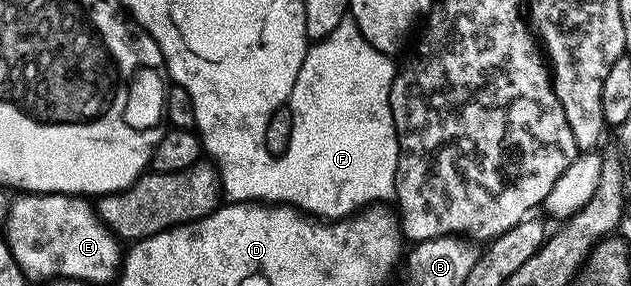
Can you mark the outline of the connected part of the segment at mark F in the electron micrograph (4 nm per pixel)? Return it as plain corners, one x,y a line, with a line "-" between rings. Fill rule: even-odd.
349,17
342,19
340,25
336,25
336,29
332,29
332,33
328,33
328,37
317,40
307,50
304,65
300,65
300,73
294,82
288,104
292,112
292,137
288,141
285,151
278,154
272,153
267,159
262,159
262,163
270,163
270,167
258,167
258,159
242,159
242,163
238,163
238,159
234,159
234,167
230,167
230,163
226,163
226,167
216,167
221,194
232,203
289,205
322,221
344,219
369,208
371,205
385,204
382,203
385,199
393,200
396,169
398,168
398,134
396,133
396,125
392,117
392,105
390,104
390,94
396,74
396,63
394,67
394,62
395,60
391,56
380,53
380,49
376,49
366,40
364,33
360,33
360,29
355,25
353,19

